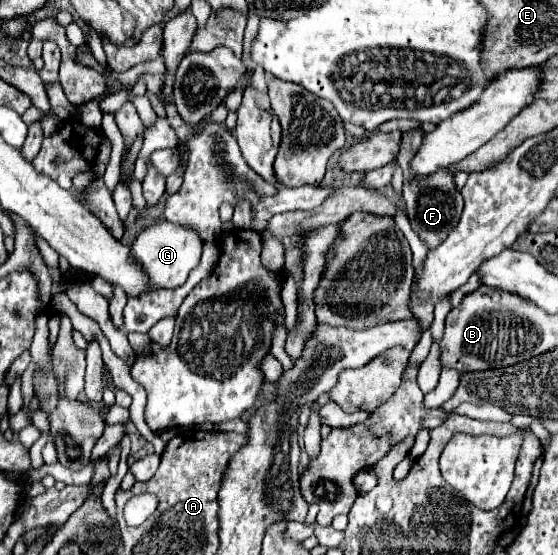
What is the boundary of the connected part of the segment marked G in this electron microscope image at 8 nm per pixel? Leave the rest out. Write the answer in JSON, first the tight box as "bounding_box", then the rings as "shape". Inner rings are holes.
{"bounding_box":[130,222,202,290],"shape":[[[160,222],[160,224],[154,224],[154,226],[138,232],[134,242],[130,244],[130,256],[148,274],[148,284],[152,290],[182,286],[186,282],[190,270],[194,266],[198,266],[200,252],[202,252],[202,240],[198,238],[198,234],[190,228],[174,226],[172,222]]]}

